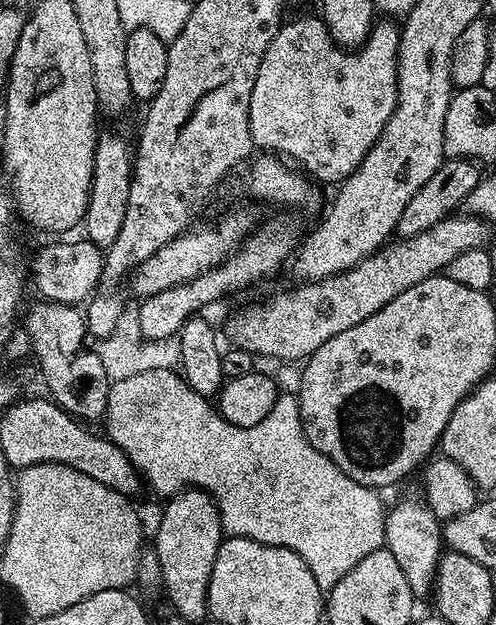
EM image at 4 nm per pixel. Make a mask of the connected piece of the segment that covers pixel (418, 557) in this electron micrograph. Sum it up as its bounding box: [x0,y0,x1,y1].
[385,496,444,598]

